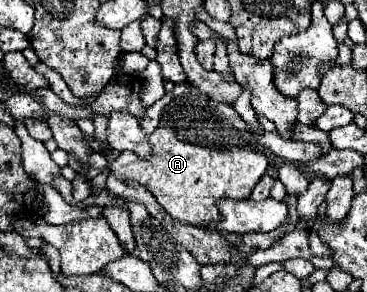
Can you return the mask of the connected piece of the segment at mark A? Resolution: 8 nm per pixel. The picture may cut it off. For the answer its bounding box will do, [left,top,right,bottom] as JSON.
[108,120,268,227]

